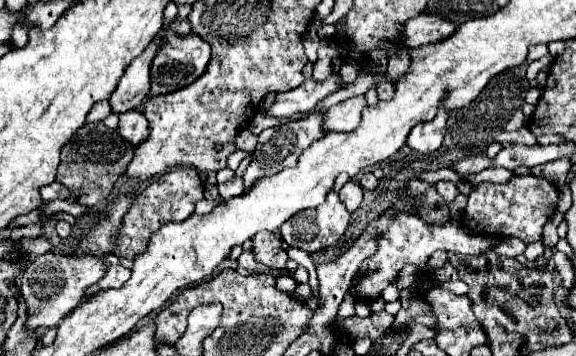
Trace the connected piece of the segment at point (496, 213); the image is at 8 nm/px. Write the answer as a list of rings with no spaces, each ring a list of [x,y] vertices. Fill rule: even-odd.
[[[533,174],[515,176],[507,184],[483,182],[475,186],[475,190],[469,194],[461,223],[471,228],[473,232],[479,232],[485,236],[495,236],[495,238],[515,236],[525,244],[529,244],[529,242],[541,240],[543,224],[553,216],[553,212],[557,210],[557,204],[559,204],[557,186]]]

